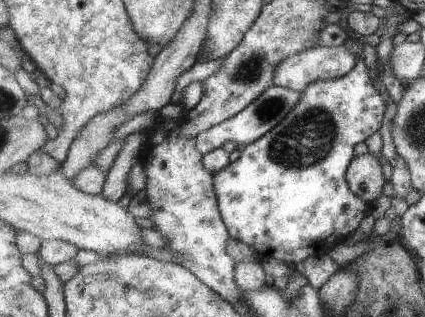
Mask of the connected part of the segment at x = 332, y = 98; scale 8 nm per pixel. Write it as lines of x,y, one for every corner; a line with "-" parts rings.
346,25
344,26
344,31
348,38
342,45
346,46
346,48
350,48
350,50
356,54
356,58
360,59
360,62
357,62
356,66
354,66
346,76
342,76
342,78
318,80
318,82
307,86
302,91
302,98
300,98
300,102
296,104
296,108
294,108
280,124
277,124
270,132
267,132
262,138
256,140
256,142
253,142
247,147
242,147
241,155
236,161
230,163
224,170
215,173
215,188
219,198
219,207
231,237
242,240
244,244
252,246
261,261
275,258
276,260
286,262
289,266
301,266
304,262
314,257
320,257
330,252
331,246
342,242
359,228
360,224
362,224
362,220
366,218
366,215
370,211
370,205
364,202
363,198
356,196
352,192
351,186
348,184
347,172
351,162
354,160
354,156
356,156
356,154
354,154
356,144
364,142
364,140
378,133
378,130
382,128
382,120
384,120
384,112
386,112
386,100
382,98
382,92
374,88
372,80
370,80
370,74
368,74
368,66
364,64
364,60
360,55
363,46
357,40
362,34
354,32

